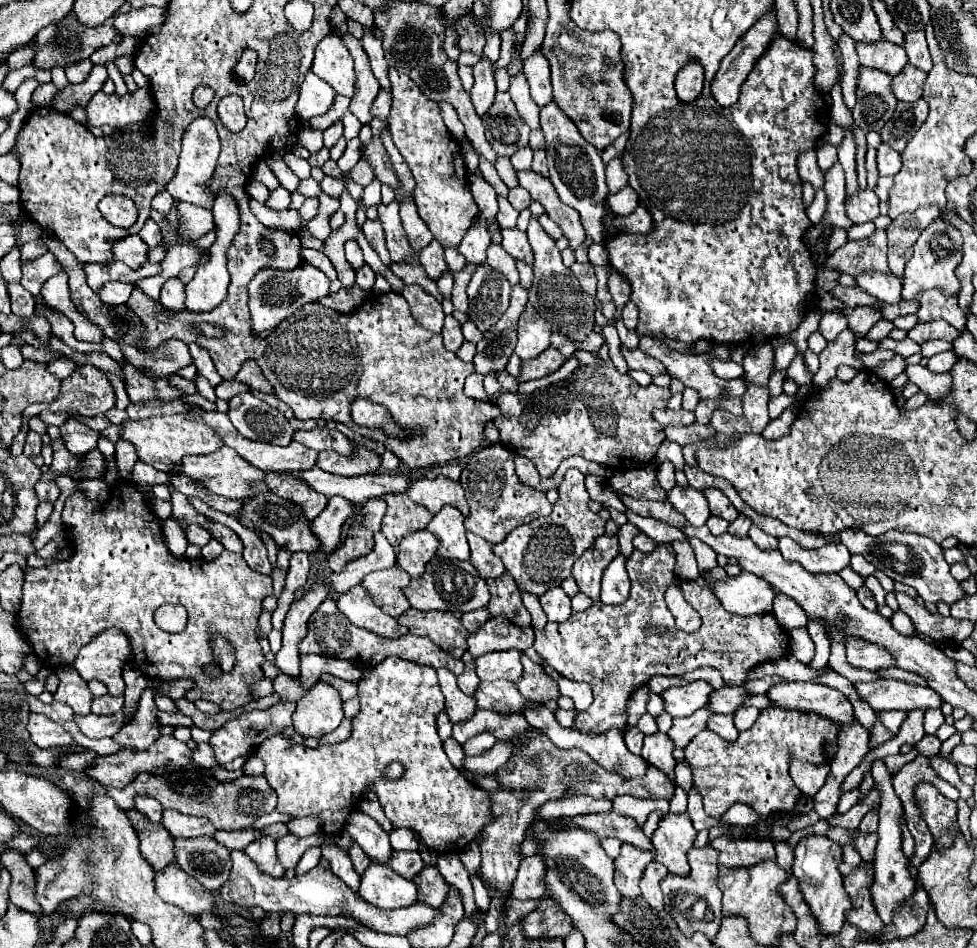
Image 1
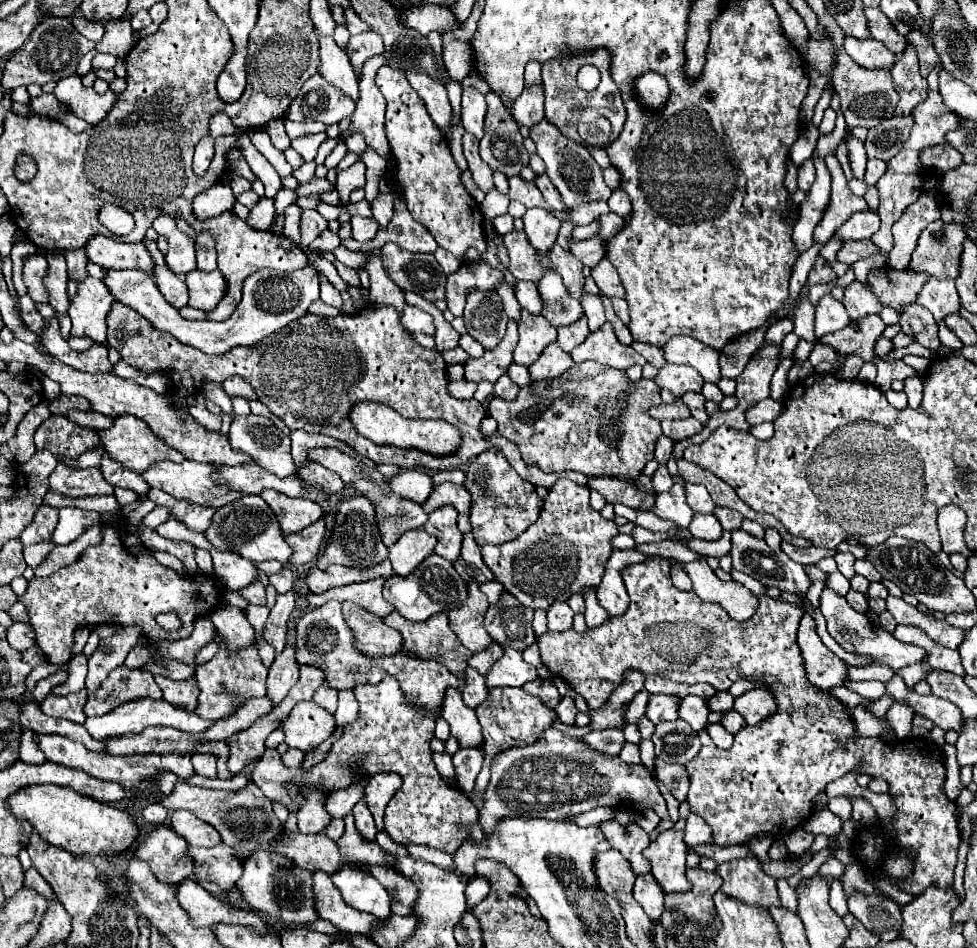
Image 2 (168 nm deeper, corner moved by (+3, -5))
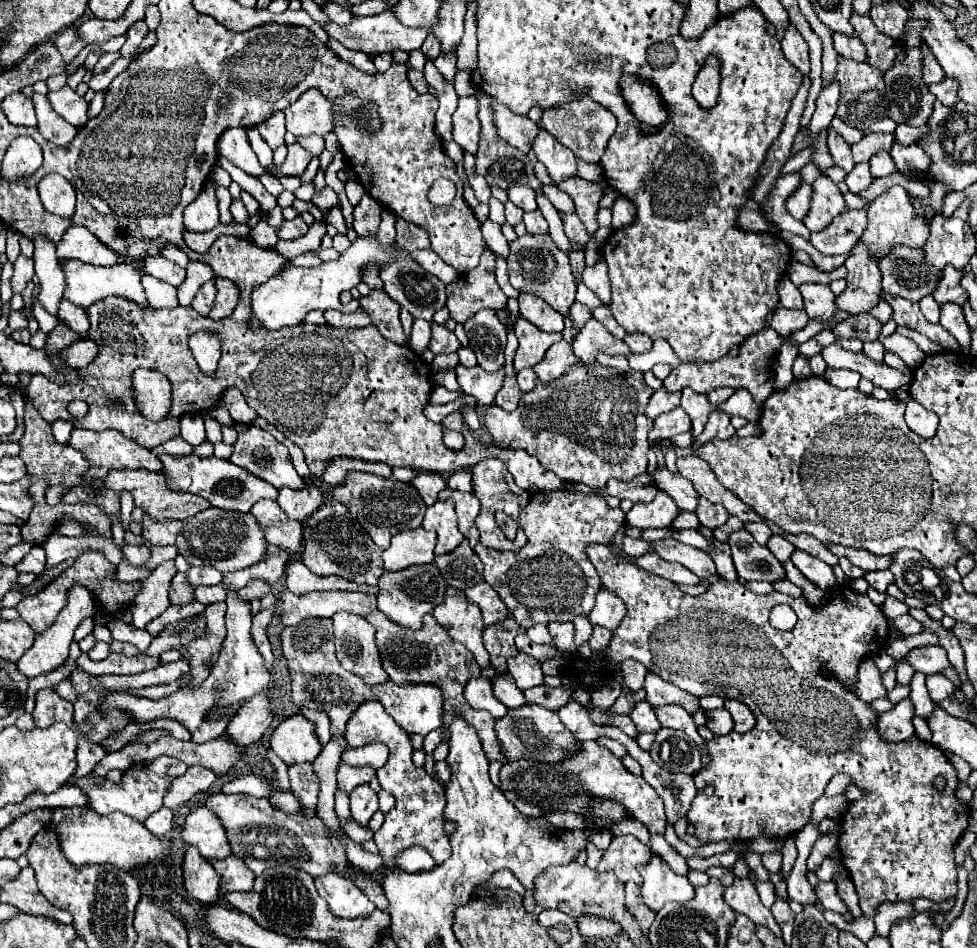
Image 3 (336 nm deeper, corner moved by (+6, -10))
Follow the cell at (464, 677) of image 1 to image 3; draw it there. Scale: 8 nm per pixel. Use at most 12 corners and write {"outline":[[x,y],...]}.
{"outline":[[470,679],[464,689],[472,709],[486,709],[500,719],[506,715],[492,695],[490,679]]}

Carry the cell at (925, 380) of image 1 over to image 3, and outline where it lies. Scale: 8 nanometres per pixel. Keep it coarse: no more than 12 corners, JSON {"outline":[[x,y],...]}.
{"outline":[[880,341],[866,343],[864,353],[884,363],[884,347]]}

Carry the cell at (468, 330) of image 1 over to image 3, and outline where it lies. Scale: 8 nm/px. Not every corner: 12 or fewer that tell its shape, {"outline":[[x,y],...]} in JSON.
{"outline":[[460,347],[460,365],[476,367],[476,355],[470,347]]}

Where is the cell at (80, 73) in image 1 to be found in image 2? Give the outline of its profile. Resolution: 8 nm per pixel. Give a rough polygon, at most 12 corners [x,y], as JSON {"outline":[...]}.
{"outline":[[77,74],[57,82],[55,96],[91,126],[111,104]]}

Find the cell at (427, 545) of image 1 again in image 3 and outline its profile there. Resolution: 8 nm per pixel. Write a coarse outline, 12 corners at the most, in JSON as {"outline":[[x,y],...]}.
{"outline":[[410,529],[382,553],[386,571],[434,563],[436,533]]}

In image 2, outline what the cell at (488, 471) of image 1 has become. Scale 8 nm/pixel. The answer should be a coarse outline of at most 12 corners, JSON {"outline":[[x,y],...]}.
{"outline":[[497,450],[469,462],[479,546],[505,544],[543,500]]}

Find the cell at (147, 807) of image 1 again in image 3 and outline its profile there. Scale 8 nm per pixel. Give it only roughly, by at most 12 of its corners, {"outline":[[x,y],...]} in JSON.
{"outline":[[162,807],[144,821],[152,835],[172,829],[172,811]]}

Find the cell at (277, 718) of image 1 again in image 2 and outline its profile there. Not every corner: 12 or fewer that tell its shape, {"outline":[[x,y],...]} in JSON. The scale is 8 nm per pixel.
{"outline":[[193,754],[195,774],[217,778],[213,754]]}

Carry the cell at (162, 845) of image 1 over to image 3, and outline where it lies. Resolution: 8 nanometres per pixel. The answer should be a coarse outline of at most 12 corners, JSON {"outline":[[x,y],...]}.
{"outline":[[188,845],[184,889],[204,905],[218,899],[220,875]]}

